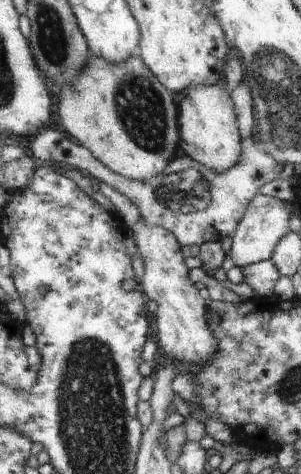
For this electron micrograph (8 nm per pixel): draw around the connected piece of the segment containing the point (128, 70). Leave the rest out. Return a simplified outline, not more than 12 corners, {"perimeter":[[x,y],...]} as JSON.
{"perimeter":[[91,51],[57,94],[67,134],[148,181],[181,153],[176,95]]}

